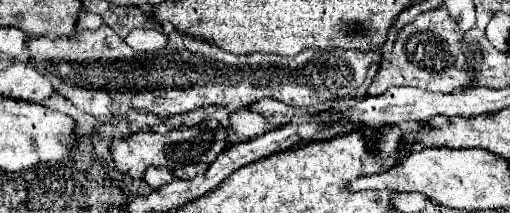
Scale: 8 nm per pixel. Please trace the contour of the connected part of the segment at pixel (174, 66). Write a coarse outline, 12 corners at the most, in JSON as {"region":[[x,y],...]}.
{"region":[[112,27],[28,43],[94,111],[162,119],[354,93],[372,53],[230,55],[170,33],[140,53]]}

